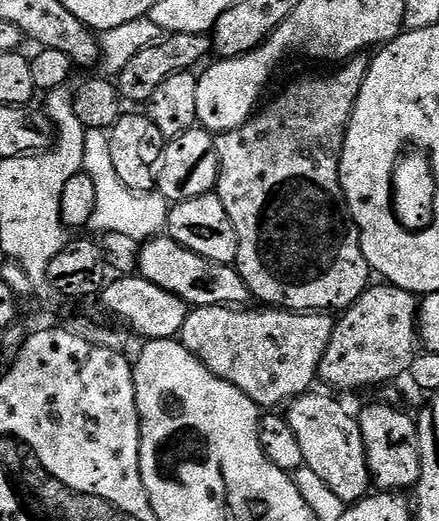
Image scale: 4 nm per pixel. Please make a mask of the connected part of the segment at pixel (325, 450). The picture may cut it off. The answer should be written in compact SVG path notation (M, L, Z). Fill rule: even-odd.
M307 391L287 404L286 418L300 442L304 466L314 469L314 474L322 477L322 481L326 481L328 488L337 497L342 497L346 505L351 505L369 494L373 486L366 461L366 445L360 432L360 420L355 414L351 415L338 400L319 395L318 391Z

